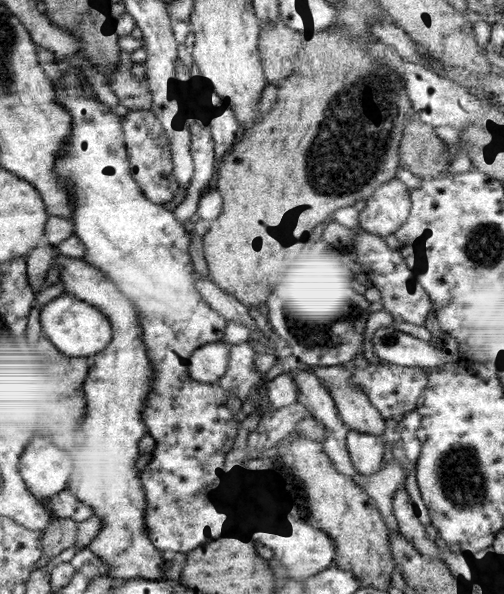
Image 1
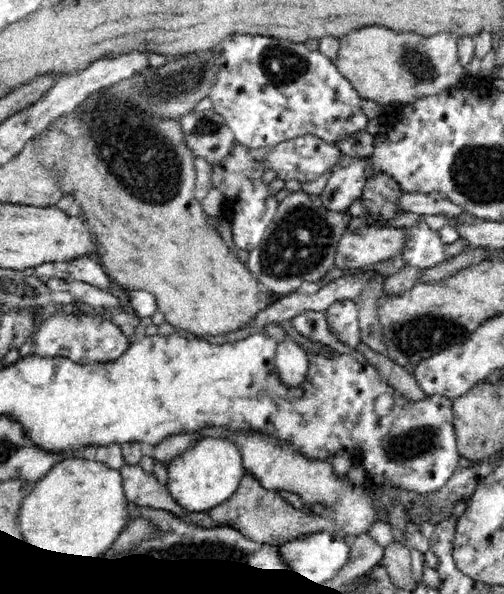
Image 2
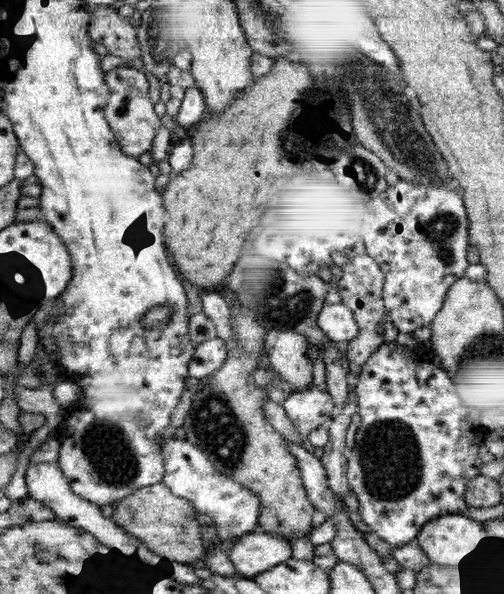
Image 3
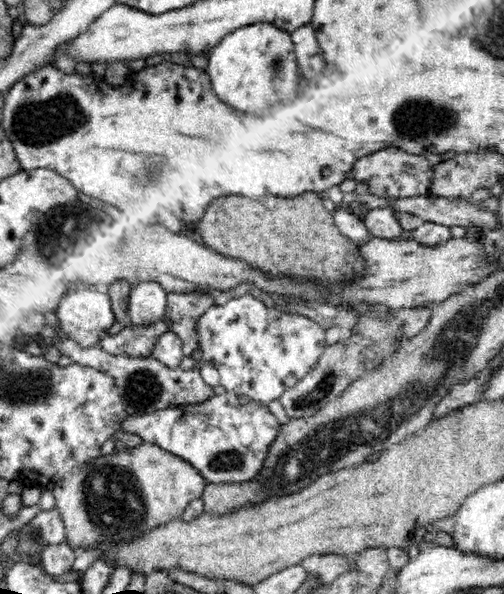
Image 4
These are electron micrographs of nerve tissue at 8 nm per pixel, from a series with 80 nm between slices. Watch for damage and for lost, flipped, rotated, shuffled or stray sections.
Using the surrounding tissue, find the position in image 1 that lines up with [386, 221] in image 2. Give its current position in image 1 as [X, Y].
[378, 400]

